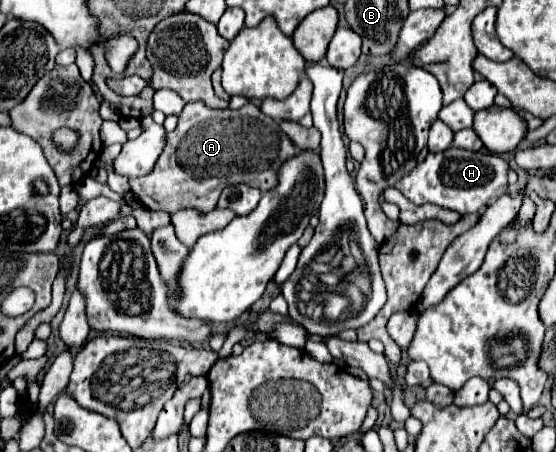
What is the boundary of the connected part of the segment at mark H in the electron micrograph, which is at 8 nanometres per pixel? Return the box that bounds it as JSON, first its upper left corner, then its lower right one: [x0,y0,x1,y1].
[395,147,509,215]

